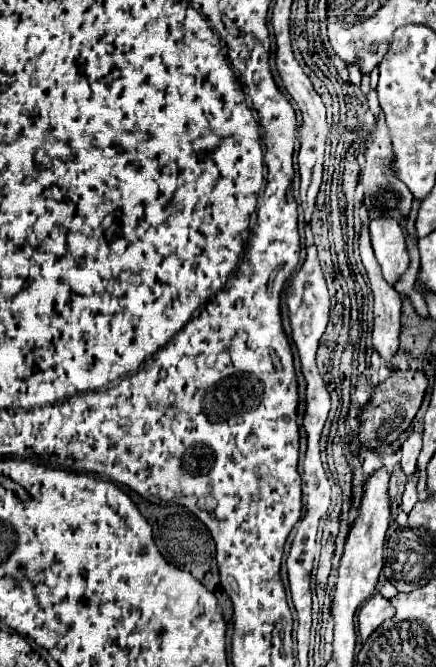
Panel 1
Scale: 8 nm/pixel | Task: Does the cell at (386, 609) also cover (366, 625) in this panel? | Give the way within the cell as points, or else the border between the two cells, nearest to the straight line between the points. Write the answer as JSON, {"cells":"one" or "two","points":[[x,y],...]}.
{"cells":"one","points":[[376,618]]}

